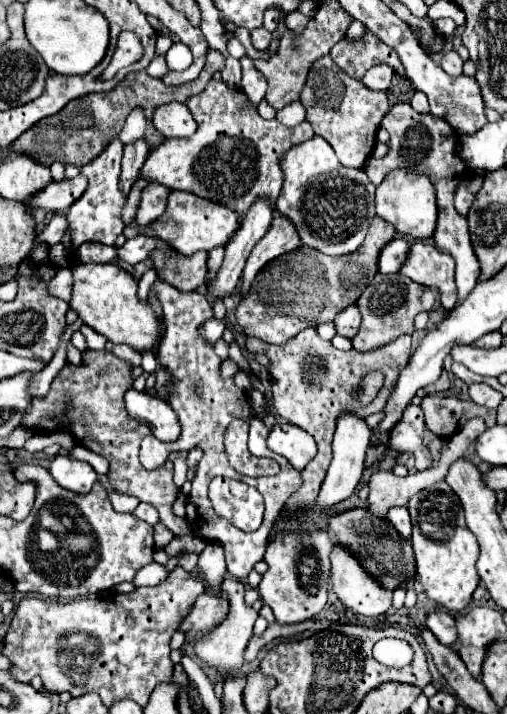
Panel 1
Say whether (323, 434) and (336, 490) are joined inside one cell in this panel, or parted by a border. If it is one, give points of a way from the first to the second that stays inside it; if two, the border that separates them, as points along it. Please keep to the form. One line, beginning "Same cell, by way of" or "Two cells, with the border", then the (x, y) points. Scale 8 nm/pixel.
Two cells, with the border (315, 502), (333, 458), (331, 445), (338, 418), (348, 413), (357, 416), (357, 418), (365, 419)

